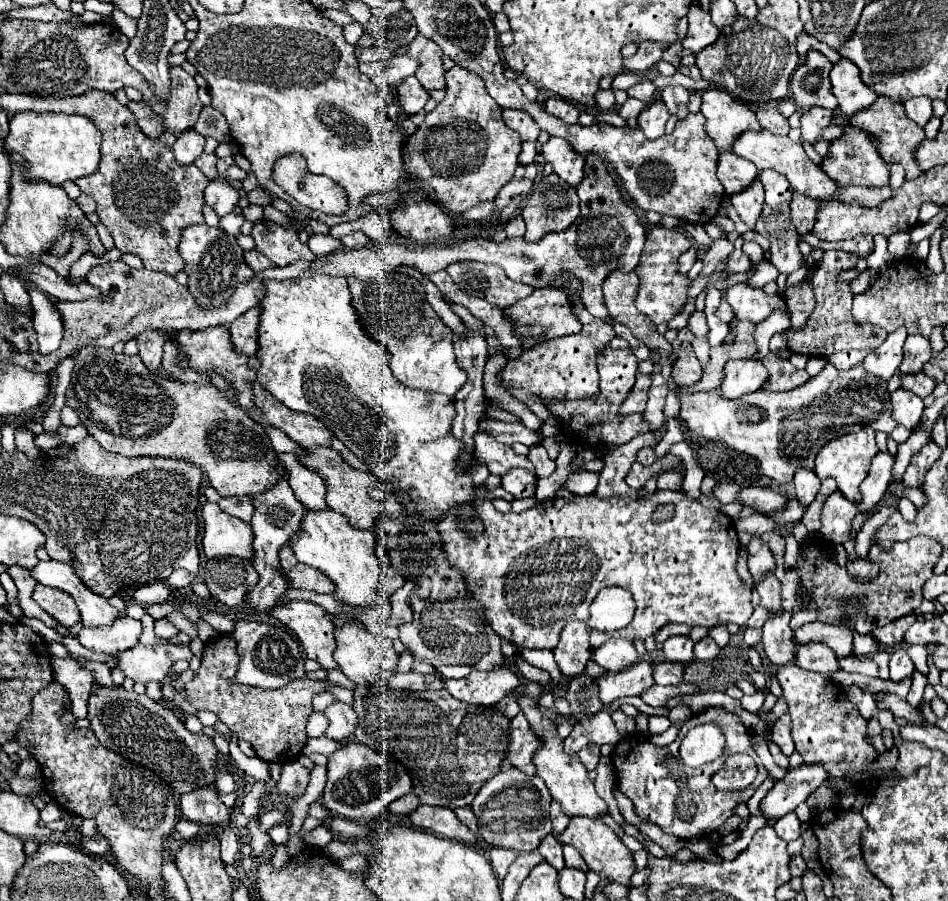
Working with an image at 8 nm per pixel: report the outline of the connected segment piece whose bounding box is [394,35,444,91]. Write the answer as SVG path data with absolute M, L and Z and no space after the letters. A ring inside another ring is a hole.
M418 35L414 39L414 43L400 47L398 51L394 51L396 55L410 55L414 59L420 61L420 67L416 71L416 79L422 83L422 87L426 91L434 91L434 89L444 89L444 69L442 69L442 49Z

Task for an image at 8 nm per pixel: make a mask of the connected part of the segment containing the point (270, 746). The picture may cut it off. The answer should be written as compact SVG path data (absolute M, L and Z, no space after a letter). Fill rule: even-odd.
M218 635L206 643L204 659L200 669L194 673L194 679L186 683L186 695L194 709L212 711L218 719L228 725L228 729L238 737L248 741L256 755L266 763L290 763L296 761L306 745L306 719L312 713L312 697L326 691L334 683L310 681L306 677L294 679L284 687L284 691L262 691L256 687L226 687L226 679L238 671L238 653L236 643L230 635Z

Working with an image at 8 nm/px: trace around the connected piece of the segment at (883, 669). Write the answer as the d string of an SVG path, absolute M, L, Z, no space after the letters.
M880 652L878 654L867 654L867 655L860 655L859 658L868 658L872 659L879 668L879 678L887 680L889 679L889 654L886 652Z

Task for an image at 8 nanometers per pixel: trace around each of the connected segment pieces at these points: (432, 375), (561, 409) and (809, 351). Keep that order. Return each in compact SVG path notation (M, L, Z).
M390 271L378 279L368 281L348 279L348 287L362 327L372 339L388 347L392 355L390 365L394 377L412 389L436 391L452 399L454 393L466 383L466 373L454 359L452 331L442 323L442 319L426 301L426 293L420 281L410 275Z
M604 347L598 351L598 375L600 375L600 395L590 399L562 399L562 401L548 401L546 409L560 421L562 433L567 439L575 443L582 443L596 448L596 445L624 445L632 441L634 437L642 433L654 431L648 421L644 421L642 413L632 413L632 415L622 415L620 405L628 397L628 393L634 387L636 381L636 371L638 371L638 359L634 357L632 349L610 349Z
M824 251L822 261L816 265L810 285L814 291L816 307L812 315L808 317L806 325L800 331L788 331L786 341L788 349L792 353L802 353L808 357L828 357L838 351L850 351L850 349L872 349L880 347L888 333L882 327L874 327L868 323L856 323L852 319L852 299L854 293L850 289L850 281L838 281L838 275L842 271L854 269L858 263L856 253L846 253L846 251Z

